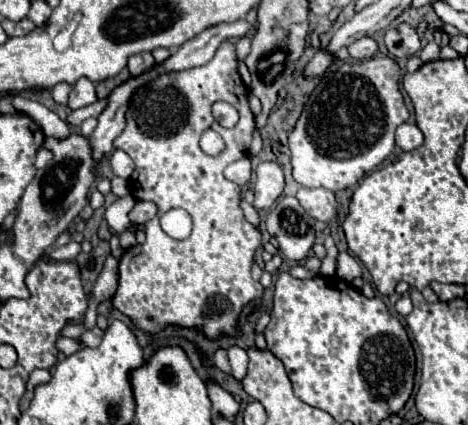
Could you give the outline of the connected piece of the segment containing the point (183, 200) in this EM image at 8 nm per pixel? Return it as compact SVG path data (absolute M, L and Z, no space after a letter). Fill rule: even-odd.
M225 40L219 46L213 60L207 62L205 66L183 70L183 72L161 74L157 80L141 86L133 94L131 106L127 112L127 126L121 132L121 136L115 138L115 148L125 150L135 162L135 172L129 182L131 194L137 200L155 202L159 206L159 214L143 226L147 234L145 244L137 246L135 250L123 252L119 260L119 288L111 302L119 312L129 316L143 332L153 334L165 324L175 324L175 326L187 326L187 328L201 326L209 338L217 338L221 334L235 336L239 334L235 330L235 322L237 322L237 316L241 314L241 308L263 296L263 286L251 278L251 264L253 264L255 250L261 246L261 234L243 216L243 210L239 204L241 188L223 176L223 170L227 168L227 164L247 156L253 130L255 130L255 118L247 104L245 84L237 72L235 46L229 40ZM217 100L225 100L237 108L239 122L235 130L221 128L217 120L213 118L211 104ZM207 128L213 128L225 140L225 150L219 156L207 156L199 148L199 138ZM173 208L185 208L189 212L193 220L191 238L173 240L159 228L159 218Z

